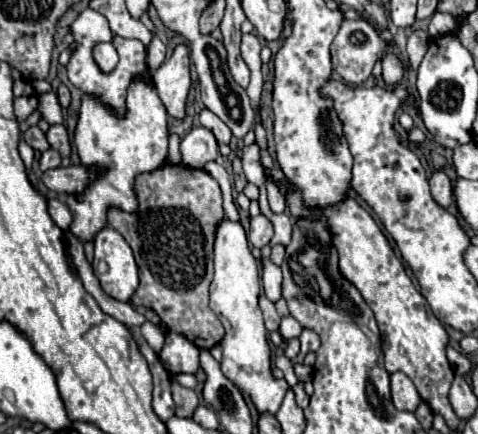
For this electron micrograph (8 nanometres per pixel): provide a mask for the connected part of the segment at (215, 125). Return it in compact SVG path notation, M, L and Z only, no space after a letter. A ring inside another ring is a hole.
M204 107L198 117L200 117L200 123L202 123L206 129L210 129L210 131L218 137L220 143L228 143L228 141L230 141L232 131L230 131L230 127L228 127L216 113L212 113L210 109Z

